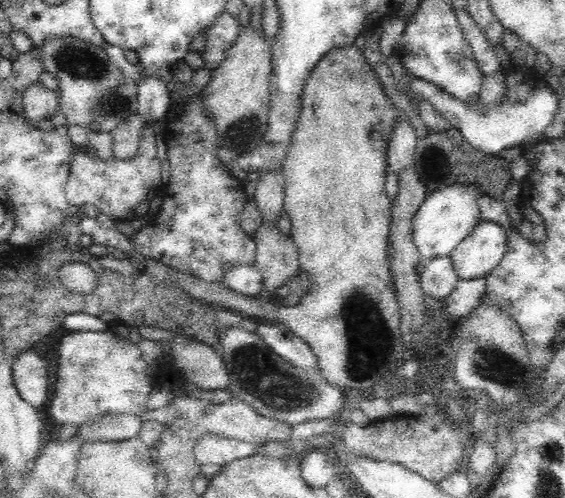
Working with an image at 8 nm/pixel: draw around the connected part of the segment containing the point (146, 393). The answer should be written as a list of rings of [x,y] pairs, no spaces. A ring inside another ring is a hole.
[[[72,331],[61,339],[61,345],[59,345],[59,369],[57,369],[57,383],[55,383],[55,393],[53,393],[53,399],[51,399],[51,407],[49,407],[49,423],[57,423],[57,427],[64,424],[79,426],[96,416],[103,416],[107,413],[138,413],[142,416],[143,420],[151,419],[157,421],[161,425],[167,425],[169,422],[173,422],[174,410],[171,407],[163,407],[161,410],[149,410],[149,397],[151,397],[151,375],[148,375],[147,369],[149,369],[147,363],[141,358],[141,350],[136,344],[134,344],[131,338],[125,339],[118,333],[111,333],[111,331]]]

